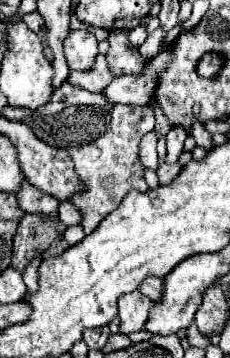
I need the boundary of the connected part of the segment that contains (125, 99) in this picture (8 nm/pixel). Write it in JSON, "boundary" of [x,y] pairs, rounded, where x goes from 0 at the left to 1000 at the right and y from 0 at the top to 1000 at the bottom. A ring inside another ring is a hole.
{"boundary":[[[700,145],[639,184],[639,207],[613,212],[517,212],[439,257],[483,291],[648,291],[657,240],[674,240],[683,201],[709,196],[735,173],[735,145]]]}

